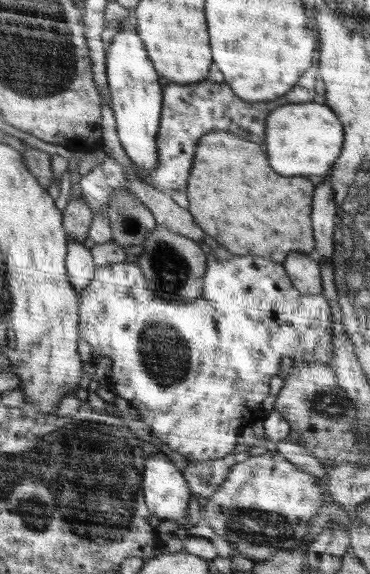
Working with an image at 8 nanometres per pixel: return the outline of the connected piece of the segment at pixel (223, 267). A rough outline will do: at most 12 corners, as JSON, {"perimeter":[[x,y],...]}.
{"perimeter":[[212,248],[201,296],[97,267],[82,340],[189,461],[226,457],[330,306]]}

